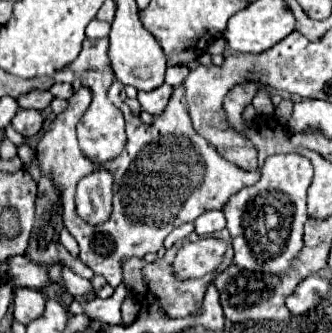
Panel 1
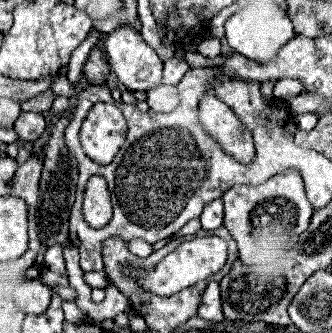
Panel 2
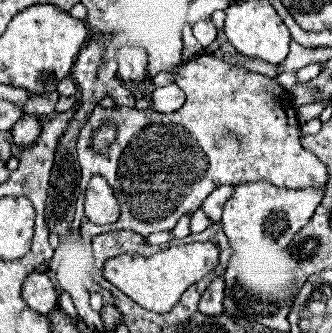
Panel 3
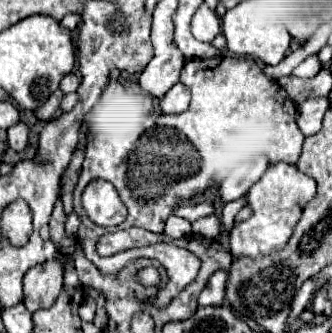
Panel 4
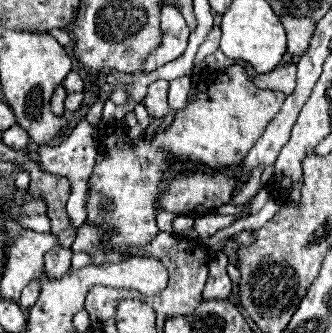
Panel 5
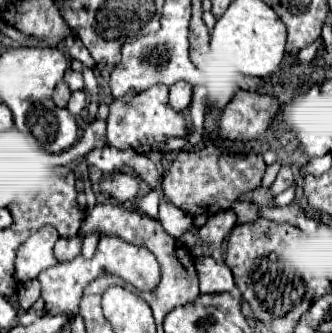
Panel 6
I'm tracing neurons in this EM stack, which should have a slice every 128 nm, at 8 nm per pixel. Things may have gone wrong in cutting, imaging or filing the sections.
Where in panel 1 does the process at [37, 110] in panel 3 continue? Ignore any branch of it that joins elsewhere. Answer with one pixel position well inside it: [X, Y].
[38, 100]

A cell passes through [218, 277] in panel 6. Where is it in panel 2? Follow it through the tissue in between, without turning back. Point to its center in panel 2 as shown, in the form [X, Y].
[211, 310]

